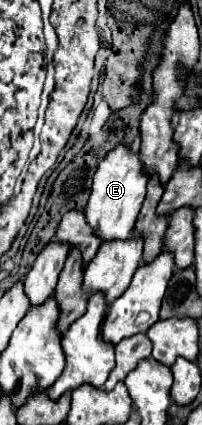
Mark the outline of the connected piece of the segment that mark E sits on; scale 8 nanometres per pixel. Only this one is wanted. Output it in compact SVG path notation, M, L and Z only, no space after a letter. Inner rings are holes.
M119 144L113 152L105 156L105 160L99 162L99 168L93 176L93 190L85 206L85 220L101 242L131 238L137 214L145 198L147 180L149 178L141 172L139 154L131 152L131 148L127 148L125 144Z

